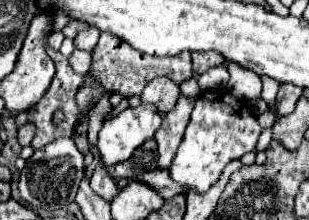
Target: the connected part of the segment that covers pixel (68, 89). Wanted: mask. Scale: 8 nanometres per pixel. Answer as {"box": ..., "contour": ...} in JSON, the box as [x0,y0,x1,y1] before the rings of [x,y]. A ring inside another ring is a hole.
{"box":[29,46,83,150],"contour":[[[47,46],[47,52],[49,52],[49,56],[51,56],[53,62],[55,62],[57,72],[55,72],[55,76],[53,76],[53,82],[51,82],[49,90],[47,90],[45,96],[35,104],[35,112],[33,112],[31,118],[29,118],[29,122],[33,122],[33,124],[37,126],[37,134],[35,134],[33,142],[31,142],[31,146],[33,146],[35,150],[47,146],[47,142],[53,142],[55,138],[71,138],[73,136],[73,126],[75,126],[77,112],[79,112],[79,110],[77,110],[77,104],[75,104],[75,94],[77,94],[77,90],[79,90],[79,86],[81,86],[81,82],[83,82],[83,76],[79,76],[79,74],[73,72],[69,60],[67,60],[61,52],[55,52],[51,46]],[[59,108],[65,112],[65,120],[63,120],[63,124],[61,124],[59,128],[55,128],[55,126],[51,124],[51,118],[53,118],[53,112],[59,110]]]}

